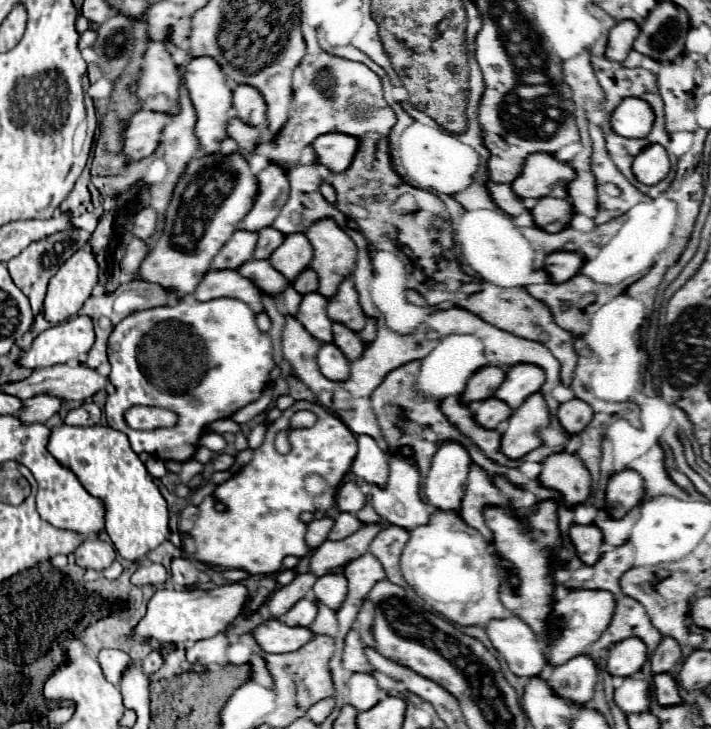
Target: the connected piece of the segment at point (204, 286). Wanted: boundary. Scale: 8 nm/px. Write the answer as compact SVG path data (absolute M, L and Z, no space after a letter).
M235 270L207 272L203 282L195 290L195 298L201 302L225 298L225 296L237 298L237 300L249 304L255 314L263 312L259 288L251 280L245 280L243 276L239 276L239 272L235 272Z

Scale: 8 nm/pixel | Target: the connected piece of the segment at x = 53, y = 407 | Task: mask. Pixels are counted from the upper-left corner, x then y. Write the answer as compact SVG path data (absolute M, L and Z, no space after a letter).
M35 396L23 400L23 410L15 412L13 416L17 416L23 424L45 424L55 412L59 412L59 404L61 400L55 396Z

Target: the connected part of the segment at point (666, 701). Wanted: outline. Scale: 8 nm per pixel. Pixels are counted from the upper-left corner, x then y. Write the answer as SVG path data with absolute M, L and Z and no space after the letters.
M657 674L653 678L653 686L655 686L655 700L659 706L667 708L681 704L681 696L671 674Z

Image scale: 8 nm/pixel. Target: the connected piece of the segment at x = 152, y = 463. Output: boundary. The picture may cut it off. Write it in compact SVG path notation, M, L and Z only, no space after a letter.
M149 458L149 460L147 460L147 470L149 470L149 474L155 476L155 478L163 478L163 476L167 474L165 464L163 464L161 460L157 460L157 458Z

